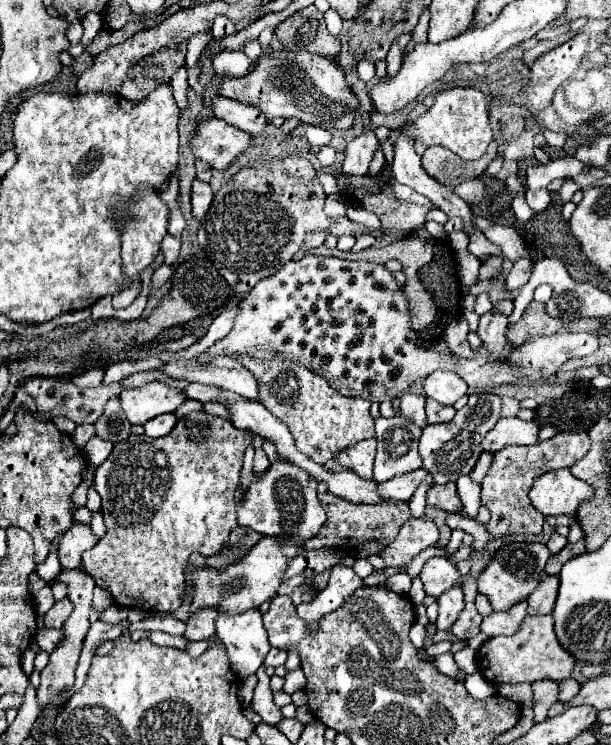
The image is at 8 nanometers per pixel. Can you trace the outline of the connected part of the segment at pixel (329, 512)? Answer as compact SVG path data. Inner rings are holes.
M322 494L322 508L326 512L324 530L316 538L306 542L306 550L320 550L320 548L338 548L338 550L352 550L362 546L370 540L380 540L386 546L396 538L400 526L410 518L408 502L378 502L378 504L350 504L334 494Z

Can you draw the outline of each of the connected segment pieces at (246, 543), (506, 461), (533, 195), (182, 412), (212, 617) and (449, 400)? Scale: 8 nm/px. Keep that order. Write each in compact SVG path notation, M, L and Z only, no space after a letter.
M236 526L228 538L228 546L220 552L208 558L208 568L226 568L232 562L236 562L240 556L244 556L258 540L262 538L262 534L256 534L256 530L252 528L244 528L244 526Z
M560 432L554 438L534 444L534 446L506 446L494 454L494 462L490 472L482 482L482 500L490 510L490 520L486 522L486 530L492 538L516 536L516 534L540 534L544 516L532 506L528 500L528 492L532 488L532 480L538 476L570 468L576 460L580 460L590 448L590 438L586 432Z
M542 188L542 190L526 190L526 198L528 198L528 206L534 212L542 212L550 204L550 192L546 188Z
M187 399L174 414L177 419L180 420L180 418L184 418L188 412L192 412L192 410L202 410L202 404L197 400Z
M200 610L200 612L192 614L190 620L188 620L184 638L188 638L188 640L206 640L206 638L214 636L216 618L218 618L216 610Z
M436 370L424 380L424 394L444 406L452 406L460 396L466 394L466 390L468 384L454 372Z

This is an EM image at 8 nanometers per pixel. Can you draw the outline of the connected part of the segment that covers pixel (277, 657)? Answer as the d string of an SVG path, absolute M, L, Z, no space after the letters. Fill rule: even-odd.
M272 648L270 652L268 652L268 656L266 656L266 660L264 660L264 664L266 666L282 666L284 662L286 662L286 658L288 658L288 652L286 650L280 650L280 648Z

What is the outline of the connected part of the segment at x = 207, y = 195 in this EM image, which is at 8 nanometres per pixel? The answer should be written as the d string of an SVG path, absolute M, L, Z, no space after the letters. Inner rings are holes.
M194 180L192 182L192 212L196 218L204 218L204 214L208 212L208 206L212 202L212 188L208 182L202 180Z

